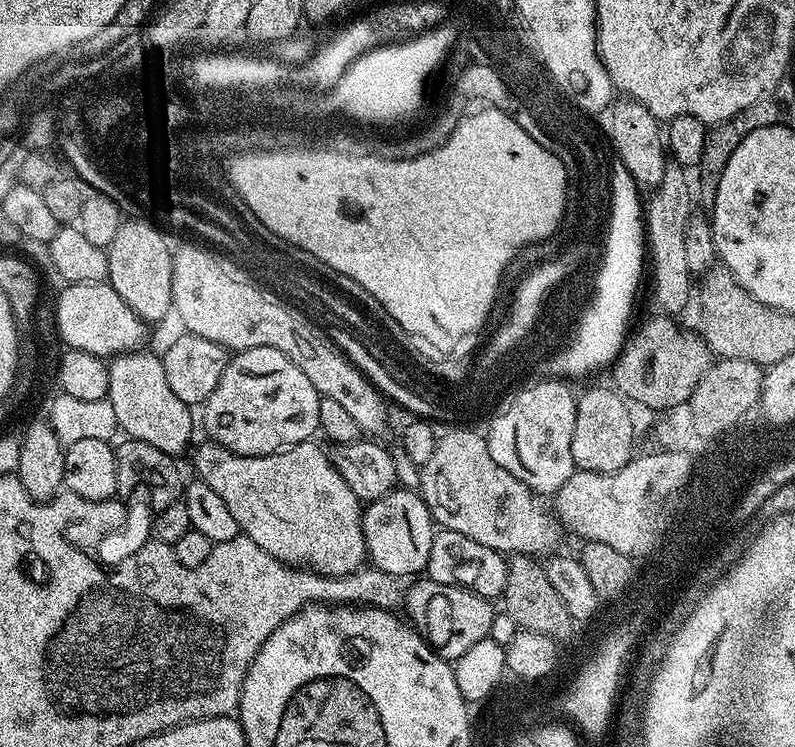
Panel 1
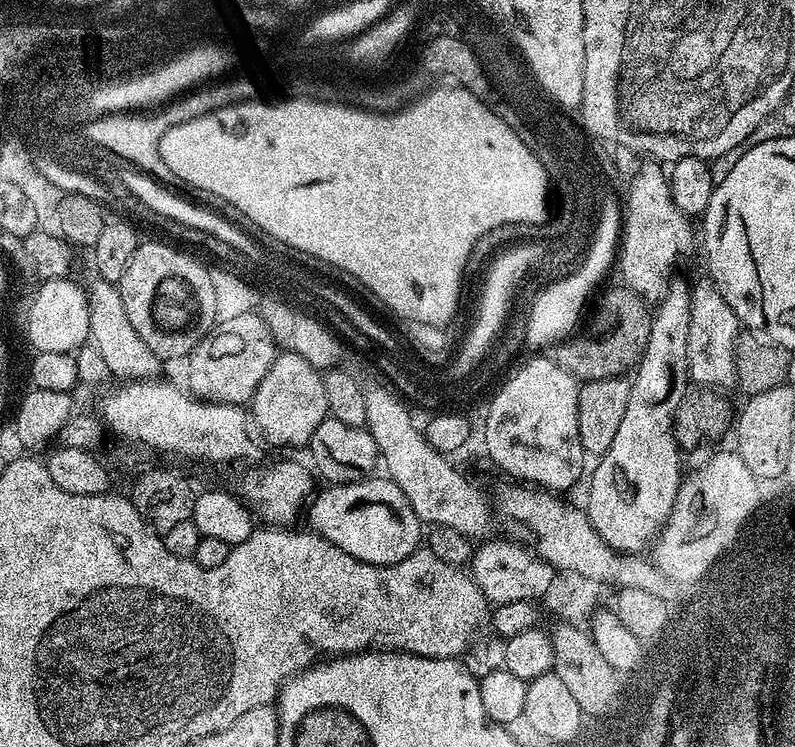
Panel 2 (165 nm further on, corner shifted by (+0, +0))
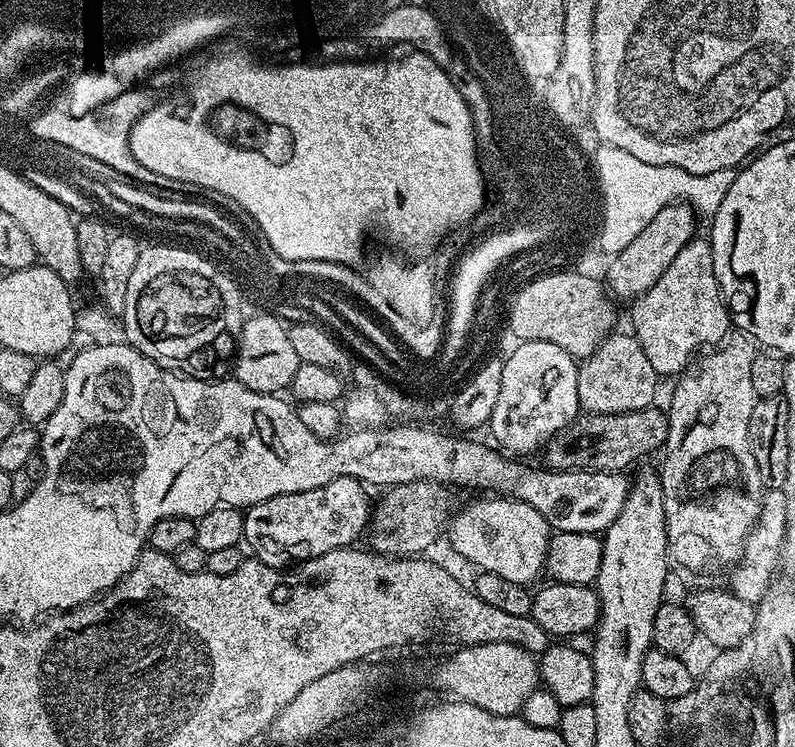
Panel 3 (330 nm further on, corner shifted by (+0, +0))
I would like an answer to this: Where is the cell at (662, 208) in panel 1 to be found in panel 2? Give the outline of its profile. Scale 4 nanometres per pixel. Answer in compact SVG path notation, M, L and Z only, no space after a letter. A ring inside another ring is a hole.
M676 278L669 283L668 293L664 299L655 305L654 315L648 326L648 341L630 380L630 398L626 402L626 414L622 414L622 423L614 433L614 442L610 442L610 450L606 450L606 454L595 461L596 469L593 470L592 481L588 484L586 511L590 522L594 530L598 530L600 537L615 552L621 554L643 553L656 540L658 533L668 521L680 488L682 449L676 443L676 431L672 428L672 420L676 416L678 406L690 391L686 341L690 334L691 297L689 281Z

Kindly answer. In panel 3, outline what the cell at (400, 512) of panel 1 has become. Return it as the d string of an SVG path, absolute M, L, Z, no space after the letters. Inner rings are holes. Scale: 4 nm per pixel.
M338 478L326 486L318 486L318 490L302 490L298 494L278 494L278 498L266 498L266 502L258 502L244 512L245 545L252 547L251 555L266 566L280 570L283 564L291 560L303 562L317 560L322 554L339 548L350 548L357 543L360 535L365 535L370 523L370 502L365 485L354 478Z

